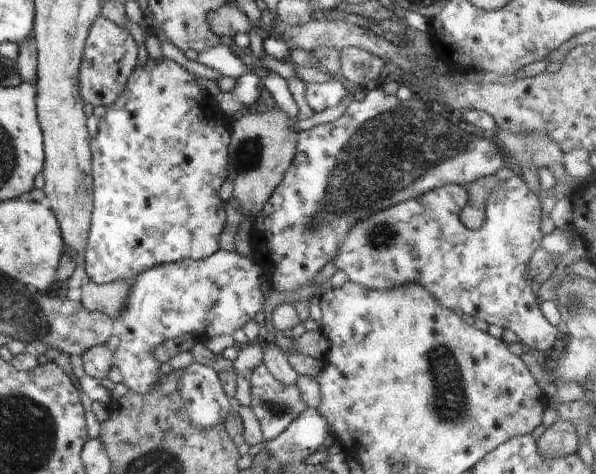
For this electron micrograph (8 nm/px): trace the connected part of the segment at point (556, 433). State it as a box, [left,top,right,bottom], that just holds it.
[536,418,578,457]

